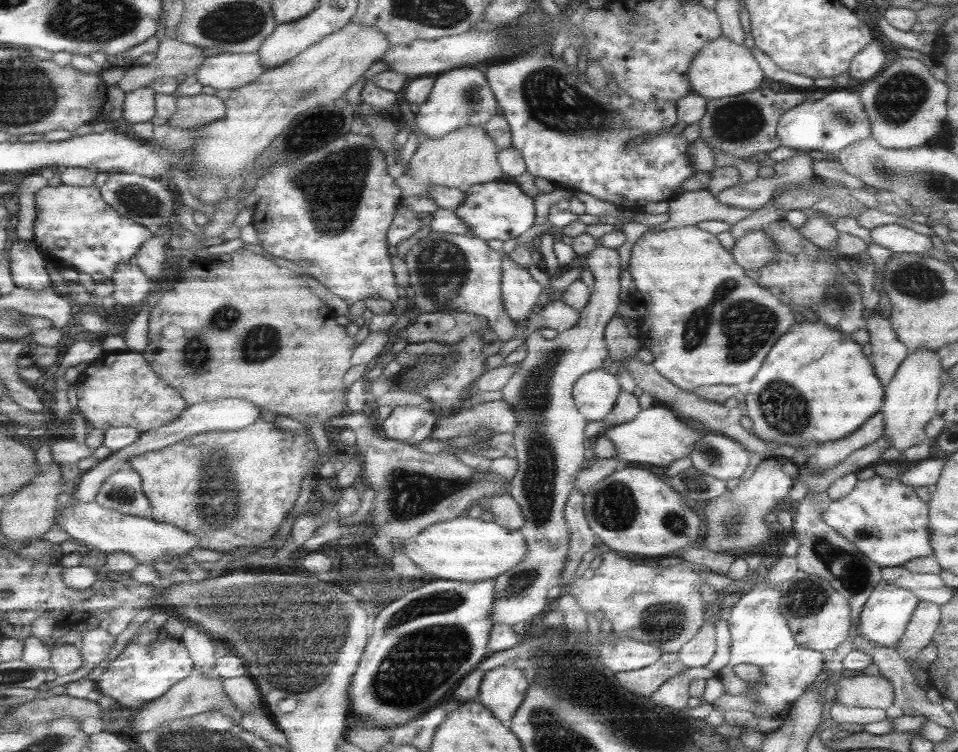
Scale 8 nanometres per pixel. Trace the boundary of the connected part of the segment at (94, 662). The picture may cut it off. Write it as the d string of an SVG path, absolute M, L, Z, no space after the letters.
M104 624L87 631L81 642L85 666L90 668L90 671L94 670L100 662L112 654L114 644L116 636L112 635Z

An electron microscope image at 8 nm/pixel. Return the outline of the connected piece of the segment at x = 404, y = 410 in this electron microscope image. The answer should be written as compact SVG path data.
M400 406L383 421L383 429L389 439L417 445L433 438L439 421L433 410Z

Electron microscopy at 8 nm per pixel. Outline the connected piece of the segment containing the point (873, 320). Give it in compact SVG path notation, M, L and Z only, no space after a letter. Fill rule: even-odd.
M878 310L867 314L866 327L871 342L869 361L877 377L886 386L909 352L899 341L891 322Z

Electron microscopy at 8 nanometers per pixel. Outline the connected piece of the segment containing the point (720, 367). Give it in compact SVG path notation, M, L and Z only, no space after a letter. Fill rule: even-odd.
M696 225L667 228L659 231L649 230L640 236L632 246L628 268L632 282L636 286L636 292L633 294L638 300L642 300L641 309L638 310L638 335L636 338L640 341L641 348L647 348L652 352L654 360L651 365L666 380L672 381L672 384L686 392L692 393L694 389L718 384L745 387L755 377L772 345L782 337L782 334L790 331L790 326L794 325L796 312L792 307L782 304L768 289L762 288L754 279L748 277L745 273L746 270L736 264L732 253L720 245L716 235L704 231Z

